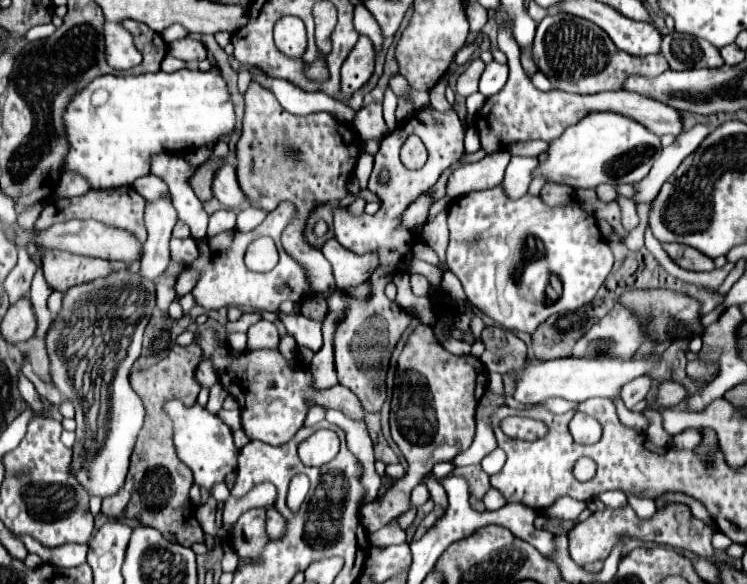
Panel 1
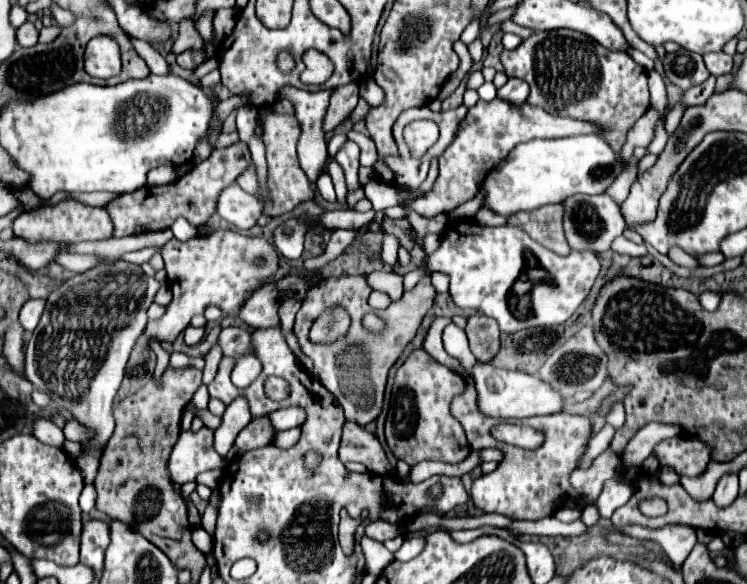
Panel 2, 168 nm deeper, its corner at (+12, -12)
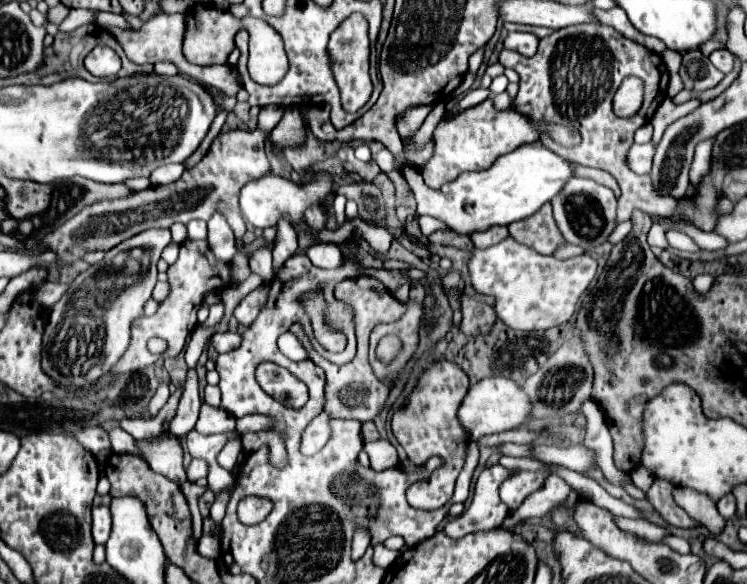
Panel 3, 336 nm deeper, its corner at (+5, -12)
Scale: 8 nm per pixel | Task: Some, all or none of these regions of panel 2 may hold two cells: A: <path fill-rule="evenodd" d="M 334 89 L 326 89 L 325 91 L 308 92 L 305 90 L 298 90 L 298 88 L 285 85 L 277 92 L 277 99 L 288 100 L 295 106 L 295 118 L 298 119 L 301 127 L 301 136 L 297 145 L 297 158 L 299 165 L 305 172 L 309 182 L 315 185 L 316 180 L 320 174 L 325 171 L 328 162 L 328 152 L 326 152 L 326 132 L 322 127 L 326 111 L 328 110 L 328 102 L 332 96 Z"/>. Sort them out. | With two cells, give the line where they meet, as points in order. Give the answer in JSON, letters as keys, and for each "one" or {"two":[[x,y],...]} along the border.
{"A":"one"}

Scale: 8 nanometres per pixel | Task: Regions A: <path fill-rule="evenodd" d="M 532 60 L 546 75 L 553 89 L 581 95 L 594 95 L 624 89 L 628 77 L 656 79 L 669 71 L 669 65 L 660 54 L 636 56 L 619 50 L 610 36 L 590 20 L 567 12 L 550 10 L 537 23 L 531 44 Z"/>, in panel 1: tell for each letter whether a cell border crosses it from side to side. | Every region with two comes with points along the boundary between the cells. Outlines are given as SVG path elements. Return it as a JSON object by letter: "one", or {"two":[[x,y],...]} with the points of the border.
{"A":"one"}

